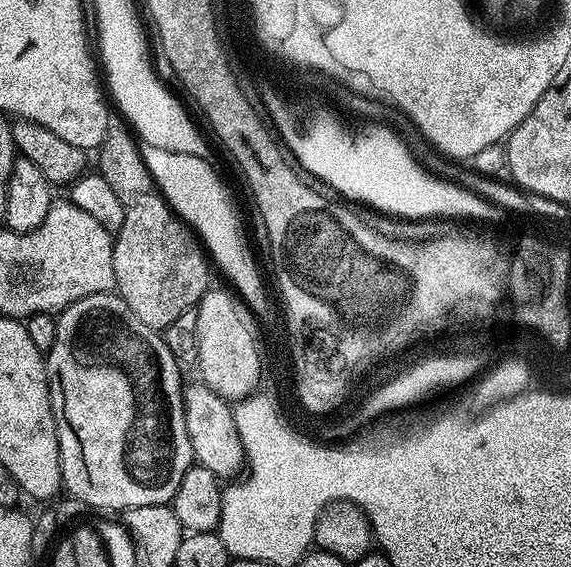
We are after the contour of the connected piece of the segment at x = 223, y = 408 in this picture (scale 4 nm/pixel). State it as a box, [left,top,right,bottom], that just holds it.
[181,381,246,481]

